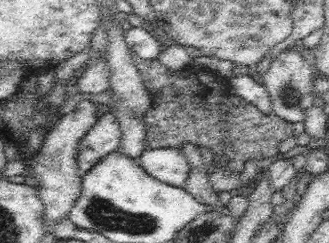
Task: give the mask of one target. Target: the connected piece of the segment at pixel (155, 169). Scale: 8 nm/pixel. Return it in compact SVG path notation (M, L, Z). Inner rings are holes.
M146 148L137 160L147 174L176 187L182 187L189 175L189 161L179 148Z

